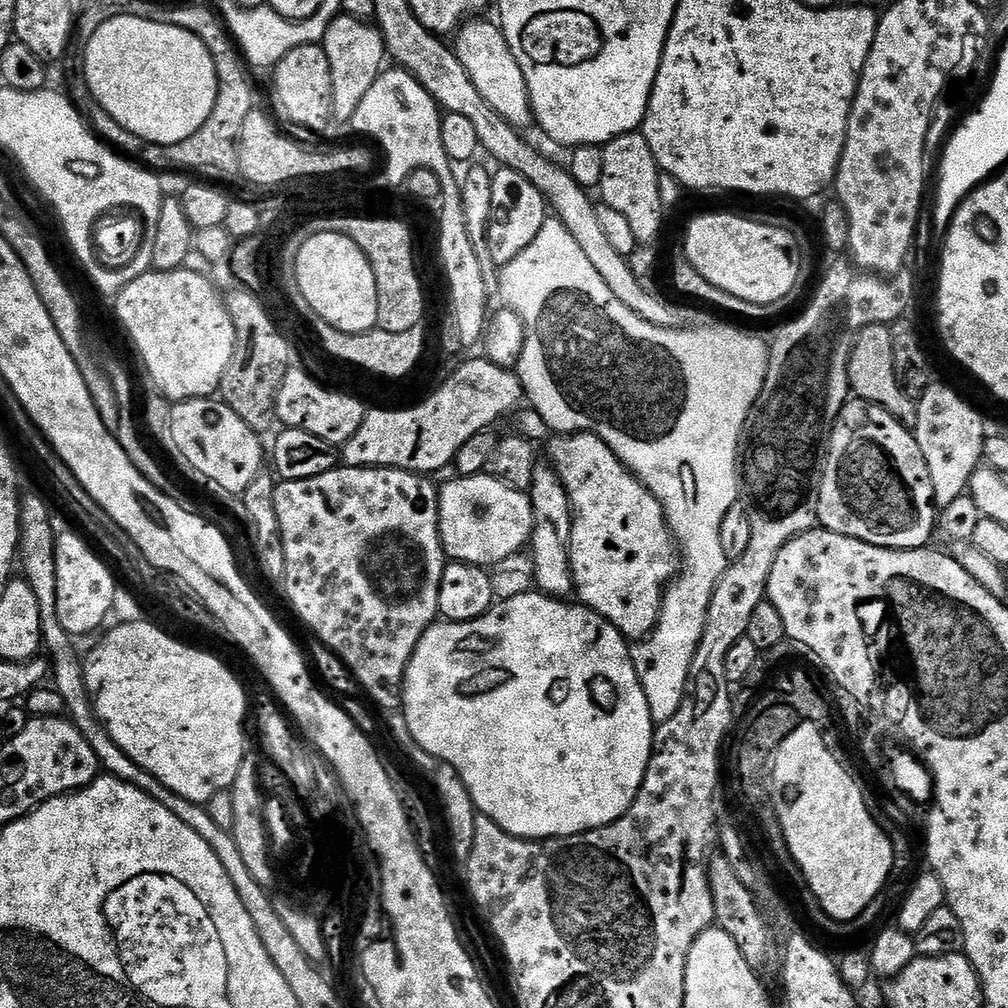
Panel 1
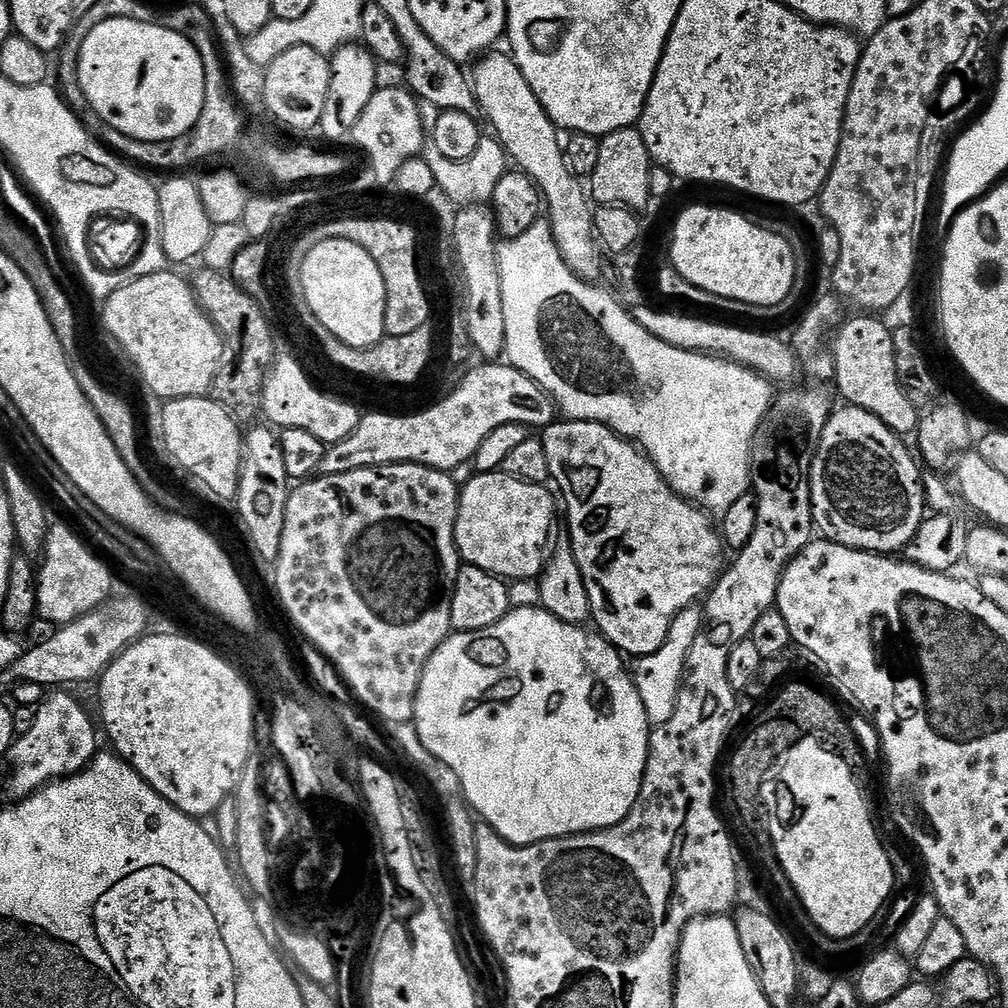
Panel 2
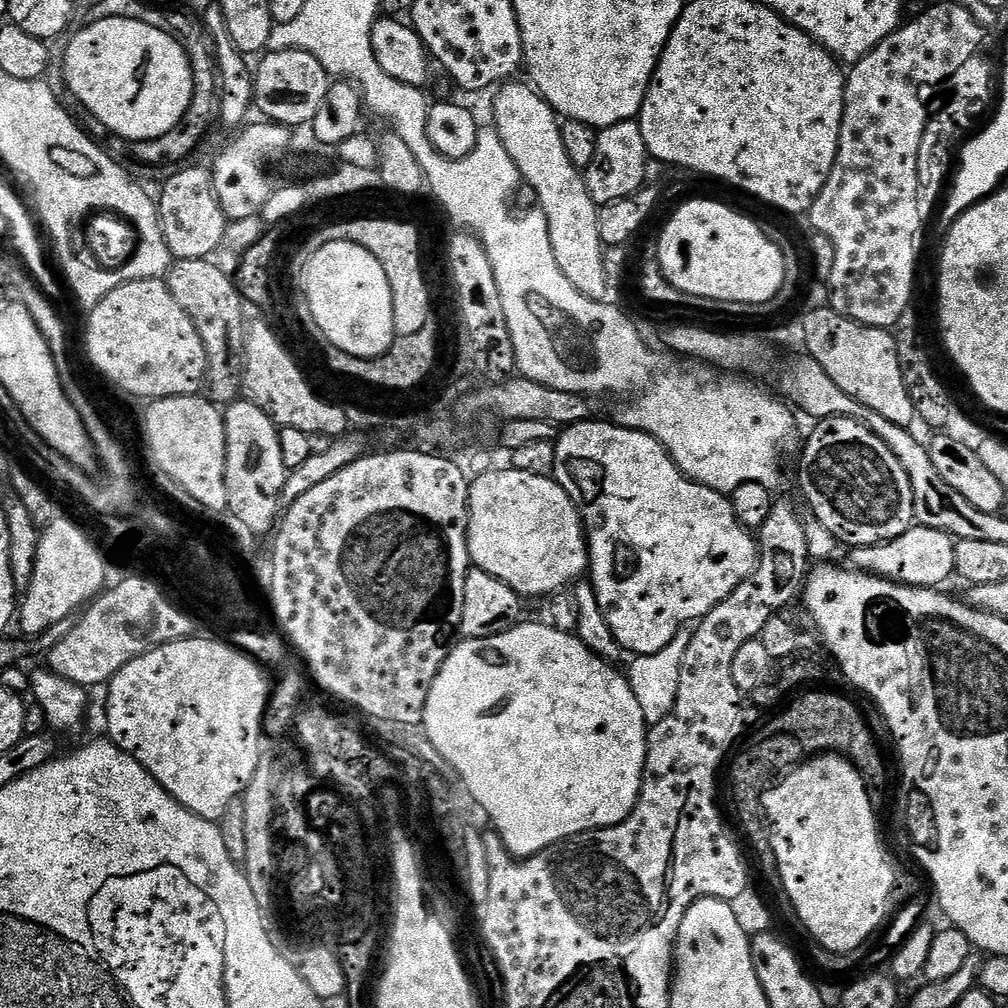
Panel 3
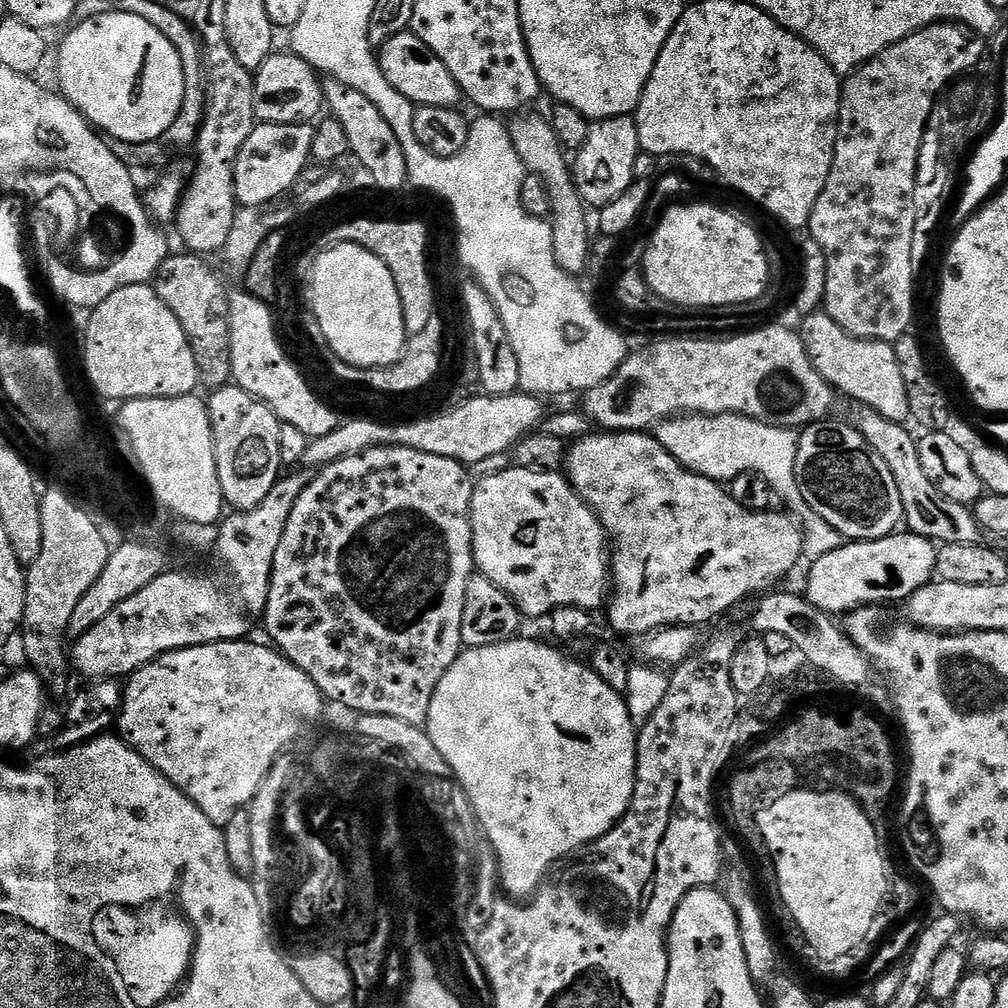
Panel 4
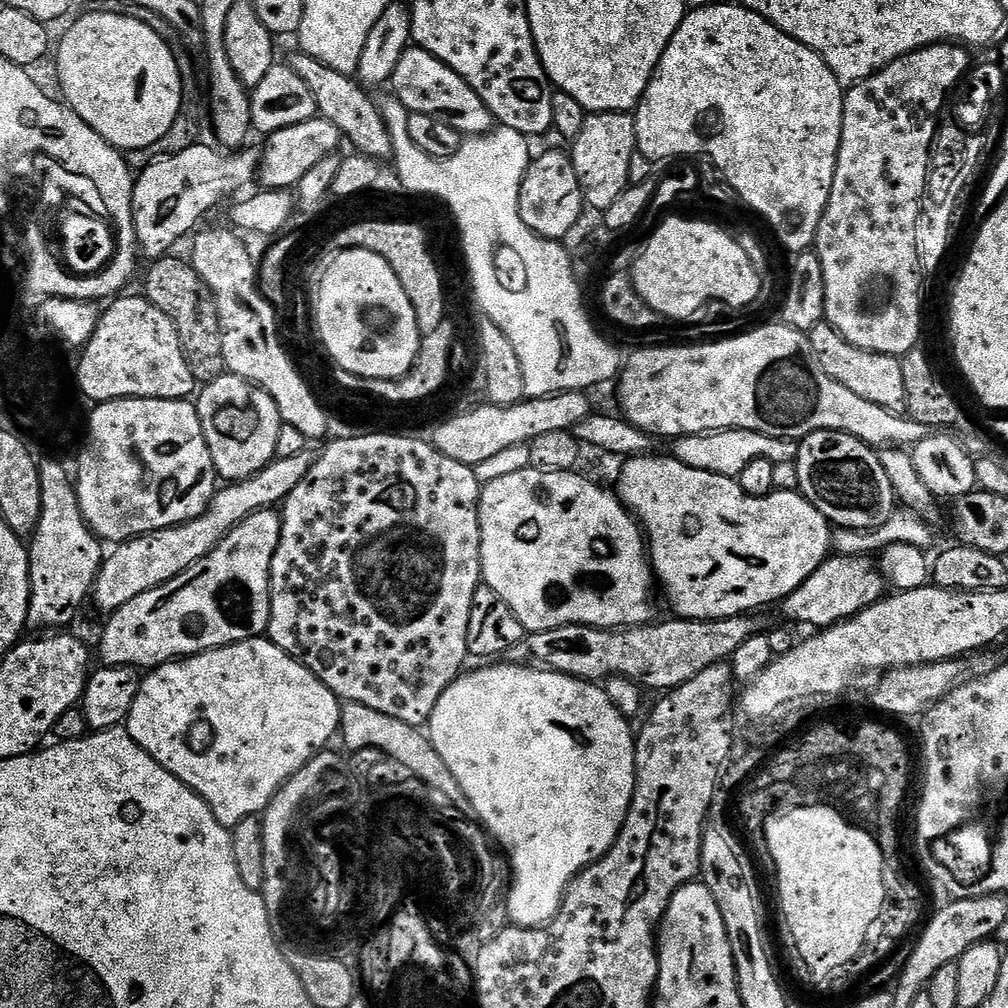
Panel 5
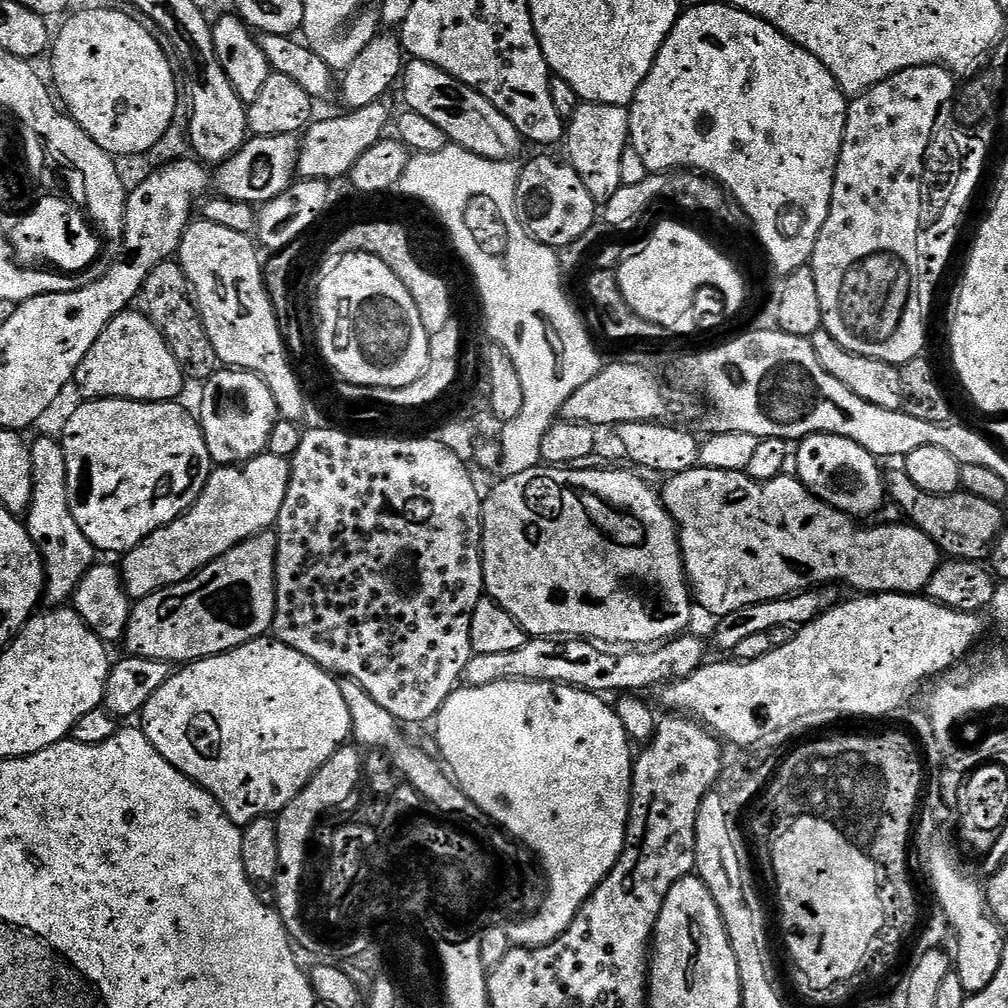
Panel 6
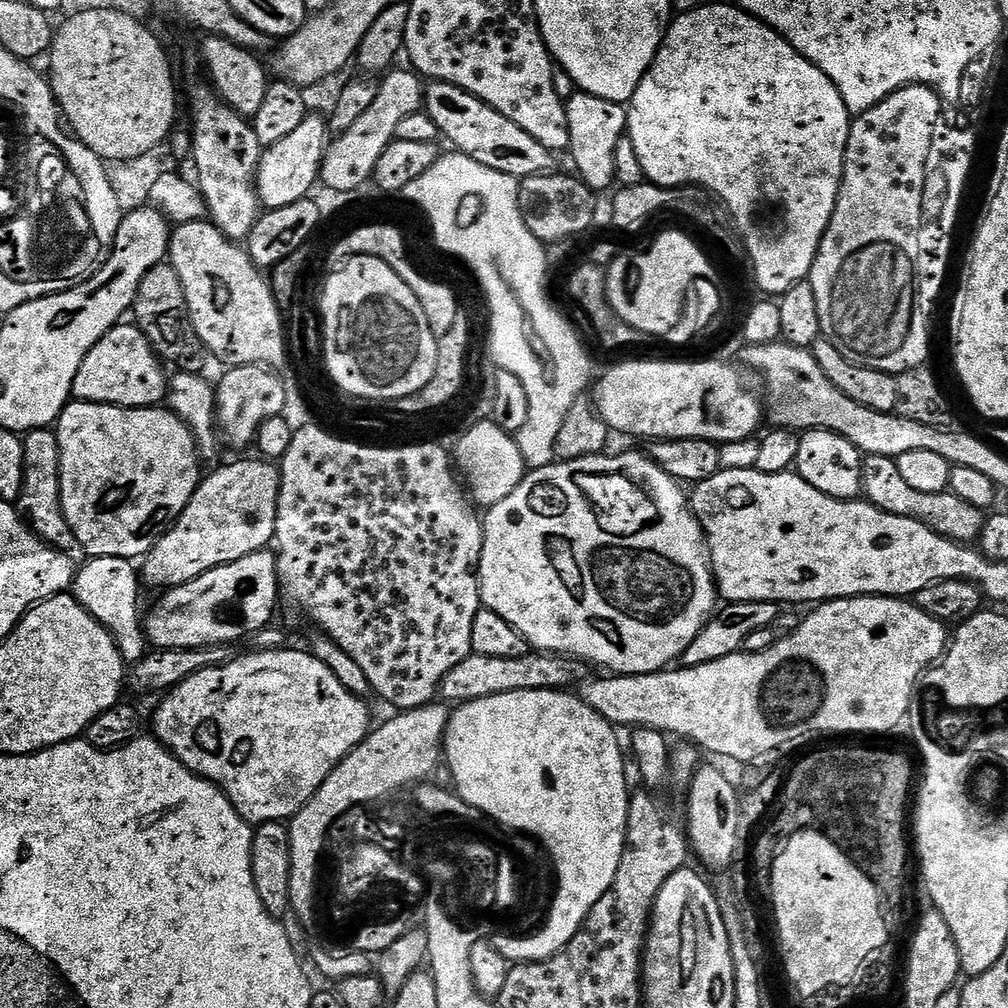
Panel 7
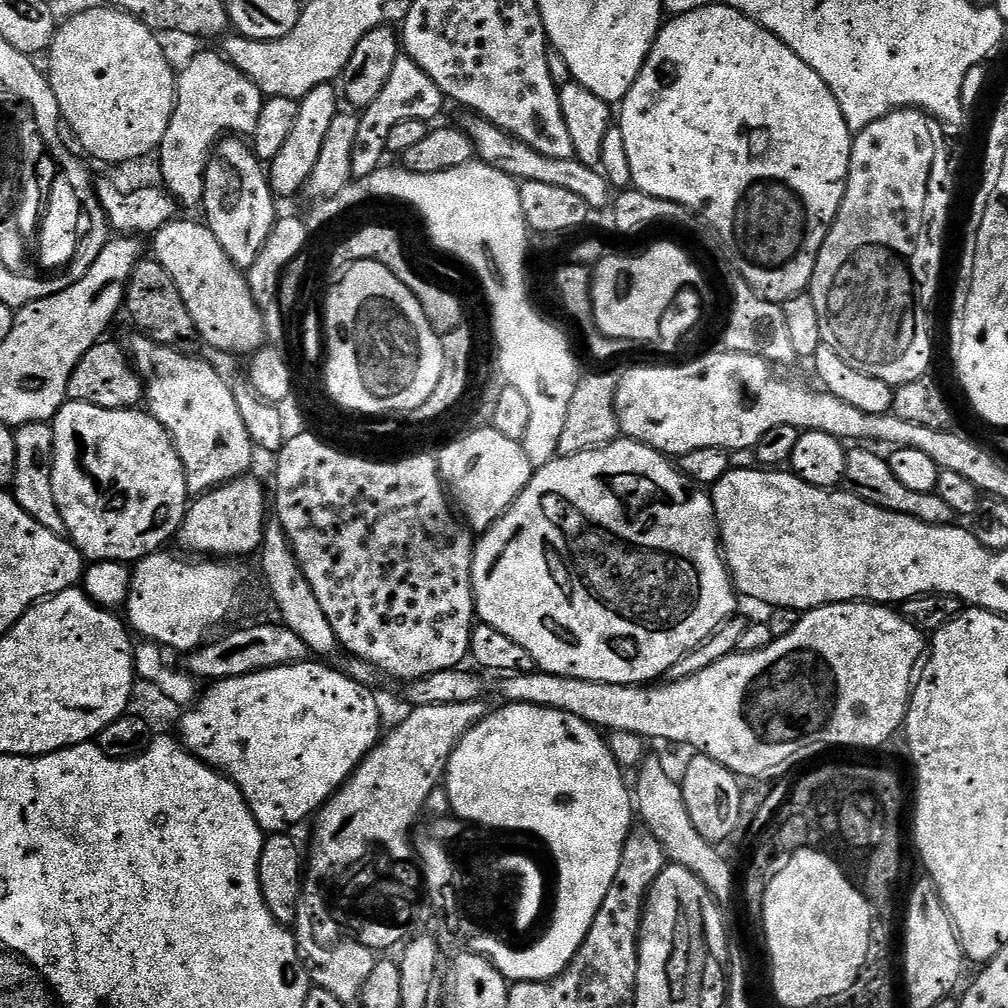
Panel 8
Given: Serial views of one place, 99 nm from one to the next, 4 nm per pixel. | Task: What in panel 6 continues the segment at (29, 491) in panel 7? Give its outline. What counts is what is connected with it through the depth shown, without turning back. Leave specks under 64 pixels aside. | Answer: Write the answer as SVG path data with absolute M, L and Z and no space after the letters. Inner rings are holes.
M40 436L36 441L31 441L30 447L30 462L34 466L34 494L26 513L26 527L44 559L43 603L64 606L73 599L83 576L97 563L98 550L89 542L86 534L82 534L78 522L74 522L74 514L70 514L63 443L57 437L55 440L52 436Z

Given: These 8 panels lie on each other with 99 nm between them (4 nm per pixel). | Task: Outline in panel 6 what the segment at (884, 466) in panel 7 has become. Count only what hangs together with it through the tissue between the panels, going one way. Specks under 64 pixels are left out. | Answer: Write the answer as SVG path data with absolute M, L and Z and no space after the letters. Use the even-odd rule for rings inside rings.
M903 470L887 473L886 496L891 503L893 500L904 511L907 523L929 536L948 558L983 561L992 551L996 537L1006 528L1003 512L1005 509L1001 505L986 502L986 498L974 498L974 494L963 490L945 496L923 492L918 490L918 486L914 486L914 482L910 482Z

